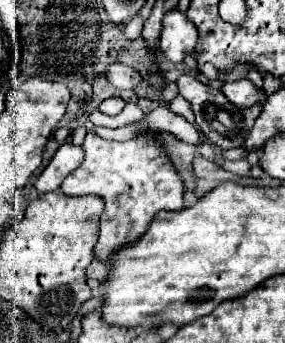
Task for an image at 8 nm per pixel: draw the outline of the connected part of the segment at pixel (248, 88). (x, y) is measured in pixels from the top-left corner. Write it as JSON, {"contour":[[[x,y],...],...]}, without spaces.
{"contour":[[[234,80],[234,82],[224,82],[220,86],[220,92],[234,104],[234,106],[252,106],[258,100],[264,100],[266,94],[258,90],[250,80]]]}

